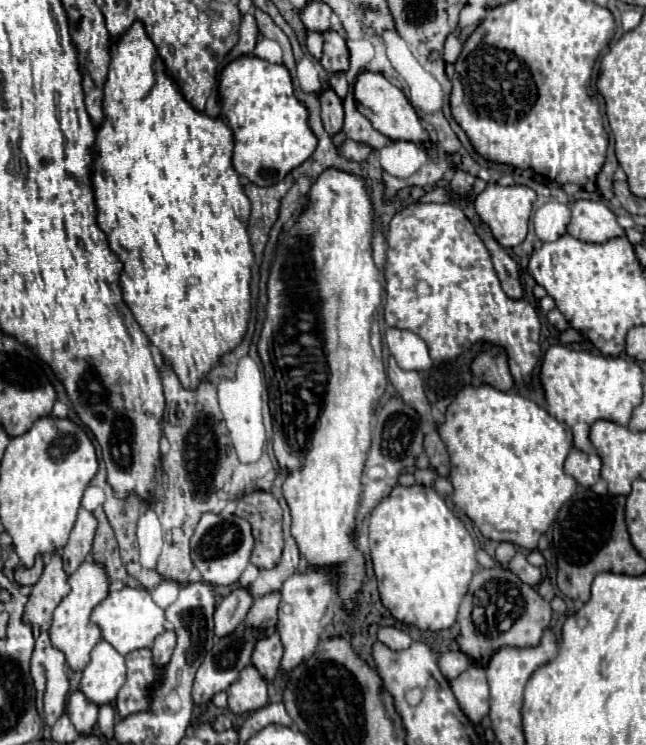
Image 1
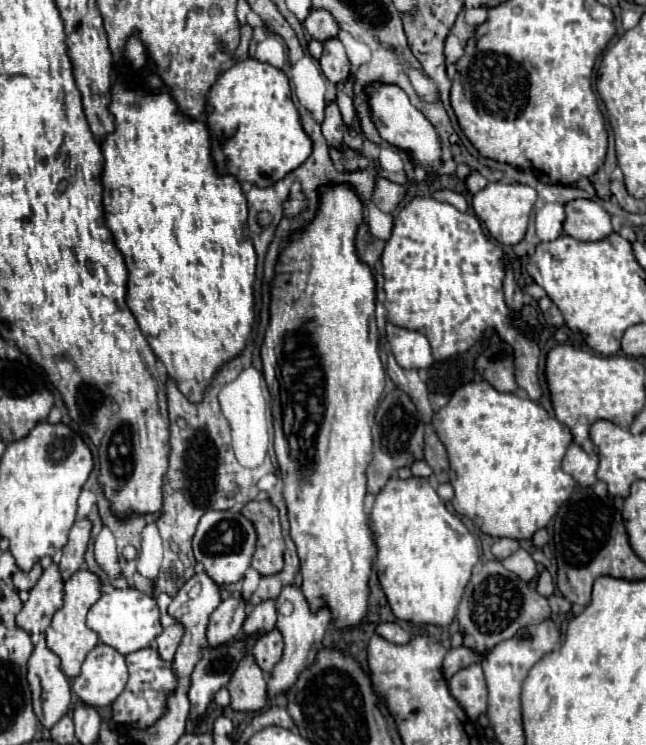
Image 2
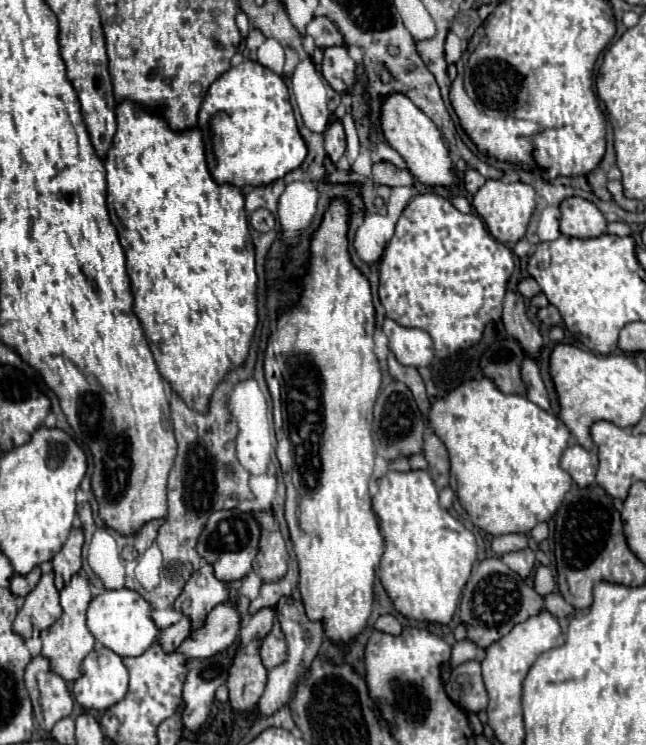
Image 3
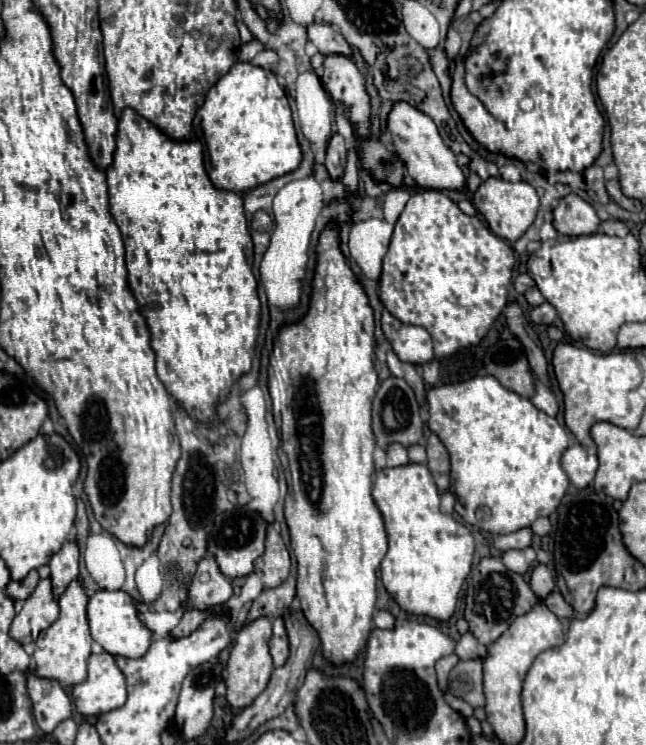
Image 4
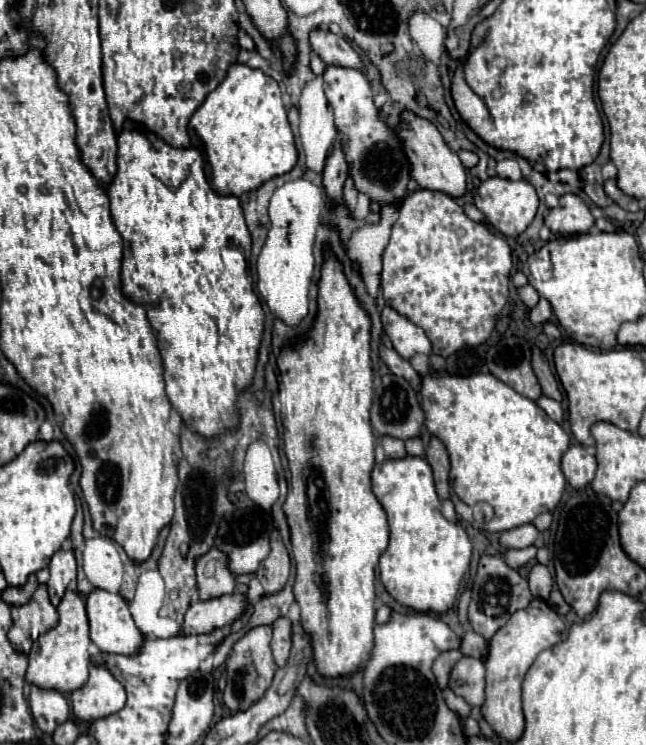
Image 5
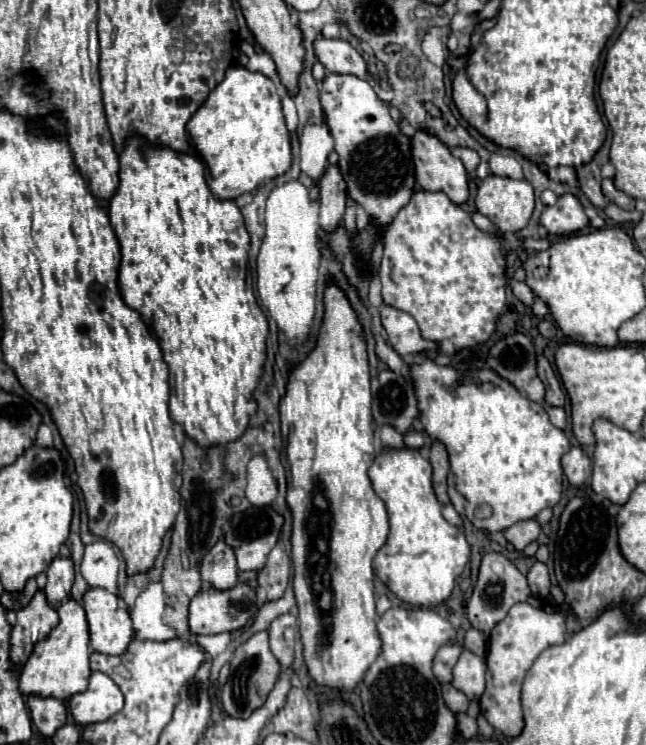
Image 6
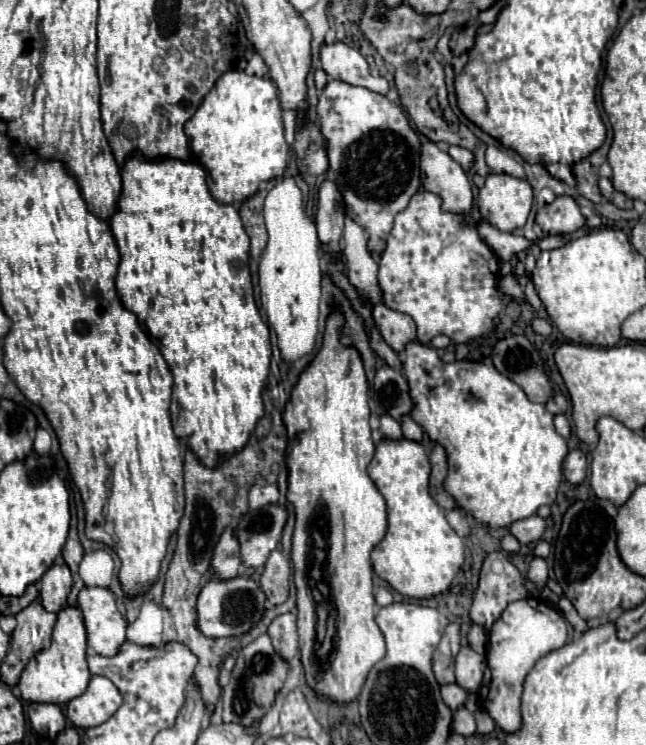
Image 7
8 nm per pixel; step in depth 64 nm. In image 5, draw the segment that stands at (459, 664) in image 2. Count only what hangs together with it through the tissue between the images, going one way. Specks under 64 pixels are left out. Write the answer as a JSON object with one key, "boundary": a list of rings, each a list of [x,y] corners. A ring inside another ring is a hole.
{"boundary":[[[466,630],[462,636],[462,644],[460,644],[460,652],[474,656],[474,658],[486,658],[488,654],[488,642],[476,634],[474,630]]]}

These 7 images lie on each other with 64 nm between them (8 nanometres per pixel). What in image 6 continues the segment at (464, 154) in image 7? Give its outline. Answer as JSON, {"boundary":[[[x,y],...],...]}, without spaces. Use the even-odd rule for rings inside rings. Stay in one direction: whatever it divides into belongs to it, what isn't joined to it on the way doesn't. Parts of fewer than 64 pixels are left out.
{"boundary":[[[452,148],[450,152],[452,152],[458,160],[462,160],[462,164],[464,164],[464,168],[466,168],[468,172],[472,172],[472,170],[478,166],[478,162],[480,162],[478,154],[476,154],[474,150],[470,150],[470,148]]]}

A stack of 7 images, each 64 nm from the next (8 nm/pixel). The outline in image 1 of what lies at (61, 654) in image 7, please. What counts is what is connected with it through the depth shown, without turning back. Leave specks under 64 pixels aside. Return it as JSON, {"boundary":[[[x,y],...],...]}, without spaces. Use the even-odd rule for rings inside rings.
{"boundary":[[[88,558],[68,578],[68,584],[70,584],[70,594],[66,598],[62,598],[60,606],[54,610],[54,618],[52,618],[52,626],[50,626],[50,642],[54,648],[58,648],[66,656],[66,664],[70,666],[70,670],[80,672],[88,664],[92,648],[100,640],[100,630],[96,630],[96,626],[92,626],[88,622],[88,618],[90,618],[94,606],[100,604],[108,596],[108,578],[106,578],[102,566]]]}

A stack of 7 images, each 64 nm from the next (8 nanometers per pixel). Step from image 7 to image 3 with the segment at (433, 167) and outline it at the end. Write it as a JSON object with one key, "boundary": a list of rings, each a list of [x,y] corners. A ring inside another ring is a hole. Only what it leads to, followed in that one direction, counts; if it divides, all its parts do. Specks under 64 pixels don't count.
{"boundary":[[[392,94],[382,106],[382,130],[388,144],[406,160],[410,174],[426,186],[456,186],[460,182],[452,168],[450,154],[442,142],[442,136],[434,122],[404,98],[404,94]]]}

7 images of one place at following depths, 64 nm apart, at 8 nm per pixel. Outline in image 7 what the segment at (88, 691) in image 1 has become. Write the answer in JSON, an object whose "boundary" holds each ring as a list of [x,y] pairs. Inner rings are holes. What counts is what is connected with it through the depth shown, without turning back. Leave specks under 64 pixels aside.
{"boundary":[[[92,676],[86,692],[66,706],[66,716],[74,728],[94,728],[104,724],[122,704],[116,686],[104,676]]]}

